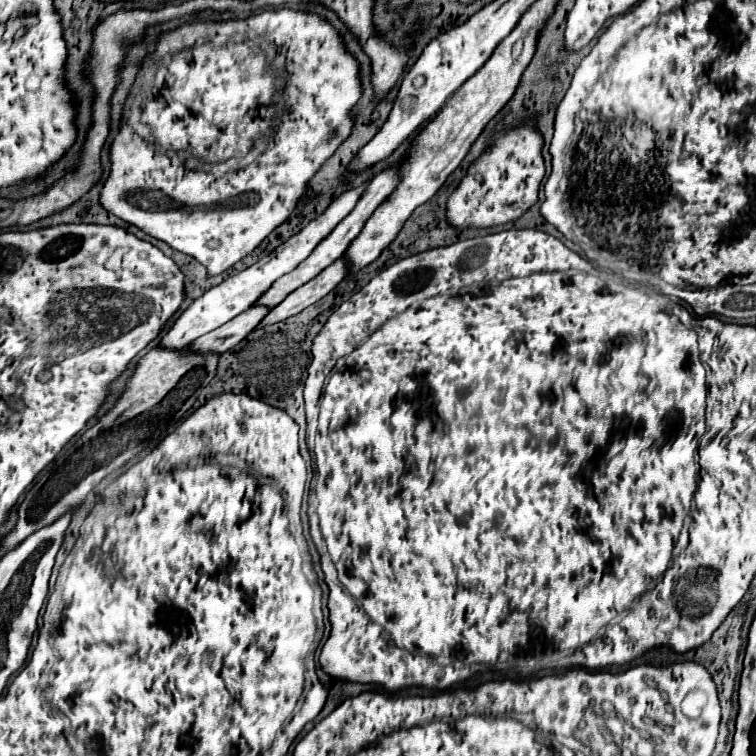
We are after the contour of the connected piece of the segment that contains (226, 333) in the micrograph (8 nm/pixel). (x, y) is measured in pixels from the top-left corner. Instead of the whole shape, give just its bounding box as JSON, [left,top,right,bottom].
[190,304,270,352]

